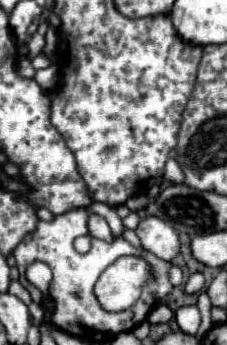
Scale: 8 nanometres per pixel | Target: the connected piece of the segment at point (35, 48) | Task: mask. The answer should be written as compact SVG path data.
M41 19L36 33L31 36L29 42L27 43L29 59L33 59L43 51L47 29L47 22Z

